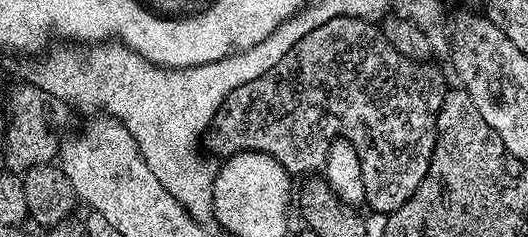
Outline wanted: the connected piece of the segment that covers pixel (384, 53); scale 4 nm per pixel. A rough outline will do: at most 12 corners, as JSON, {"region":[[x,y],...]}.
{"region":[[334,17],[238,85],[219,157],[323,172],[335,139],[389,216],[422,185],[446,84]]}

